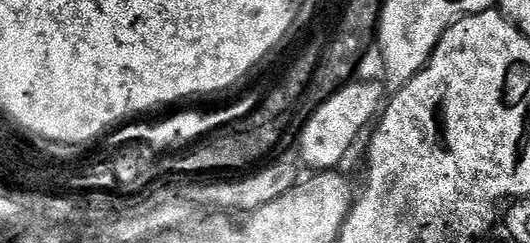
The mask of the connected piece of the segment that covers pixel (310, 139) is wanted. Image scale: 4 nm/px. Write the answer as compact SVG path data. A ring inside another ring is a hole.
M362 81L346 85L306 118L301 126L302 134L298 137L298 157L310 171L337 170L344 151L357 136L363 134L365 125L369 126L375 120L384 101L380 86L378 83Z

